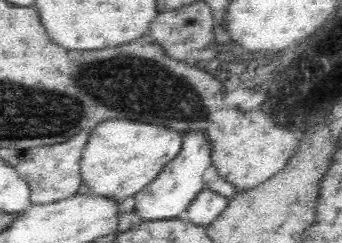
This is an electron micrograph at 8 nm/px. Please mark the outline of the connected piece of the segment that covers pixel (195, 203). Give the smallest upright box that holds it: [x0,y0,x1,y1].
[184,189,227,227]

